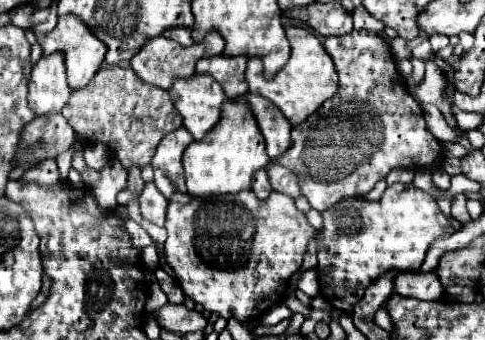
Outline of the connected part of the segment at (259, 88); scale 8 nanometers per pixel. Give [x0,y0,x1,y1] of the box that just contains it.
[245,27,337,127]

